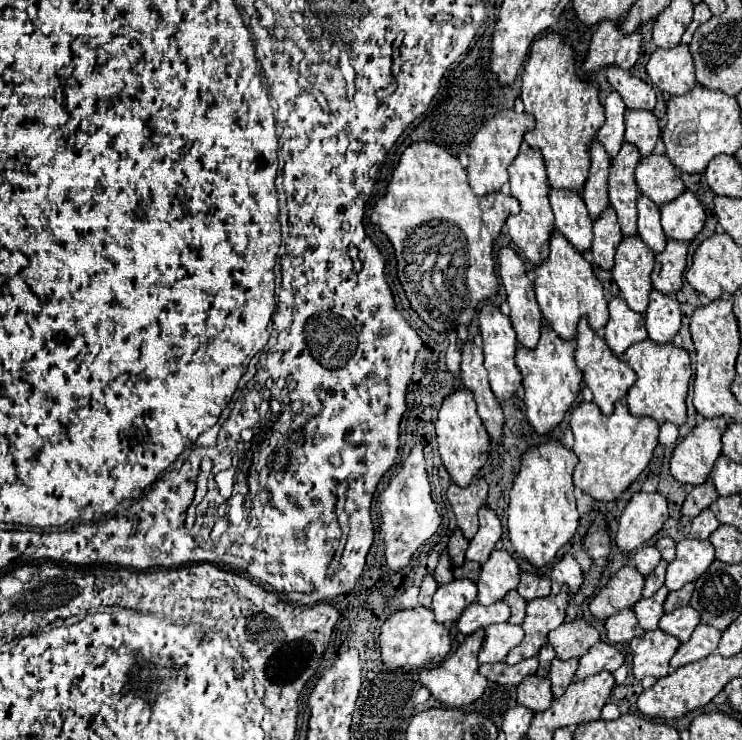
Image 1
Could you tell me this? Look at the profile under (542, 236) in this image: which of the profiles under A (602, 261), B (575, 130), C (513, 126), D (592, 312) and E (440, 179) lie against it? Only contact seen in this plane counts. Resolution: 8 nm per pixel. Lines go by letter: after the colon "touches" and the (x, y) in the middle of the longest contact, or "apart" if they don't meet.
A: apart
B: touches (543, 163)
C: touches (510, 165)
D: touches (548, 250)
E: touches (518, 205)

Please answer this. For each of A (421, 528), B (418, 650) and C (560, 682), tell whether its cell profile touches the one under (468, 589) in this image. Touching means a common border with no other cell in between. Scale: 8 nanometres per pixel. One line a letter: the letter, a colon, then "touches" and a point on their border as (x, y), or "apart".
A: apart
B: touches (435, 619)
C: apart

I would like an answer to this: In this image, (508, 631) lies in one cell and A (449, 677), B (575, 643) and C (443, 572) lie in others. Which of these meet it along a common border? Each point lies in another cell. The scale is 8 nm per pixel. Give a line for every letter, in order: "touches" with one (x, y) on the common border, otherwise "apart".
A: touches (480, 647)
B: apart
C: apart

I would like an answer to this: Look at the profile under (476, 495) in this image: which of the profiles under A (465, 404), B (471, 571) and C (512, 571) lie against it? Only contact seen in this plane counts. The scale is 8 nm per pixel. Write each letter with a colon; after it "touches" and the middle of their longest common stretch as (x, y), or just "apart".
A: touches (464, 486)
B: apart
C: apart

